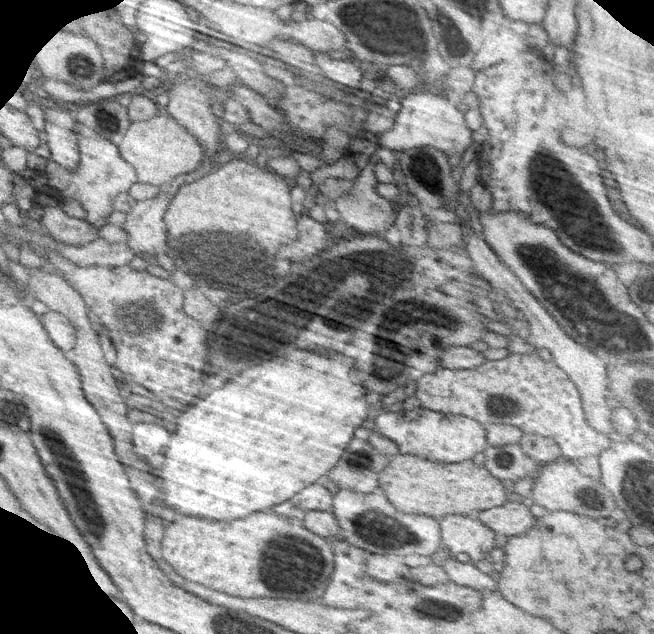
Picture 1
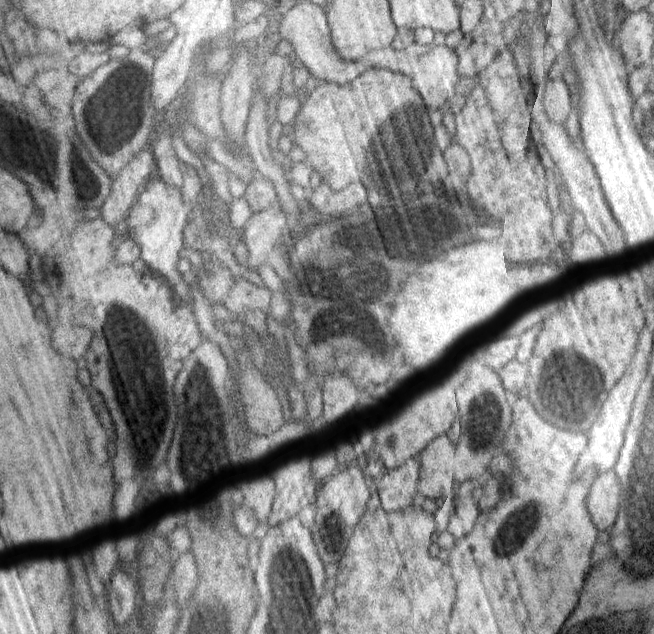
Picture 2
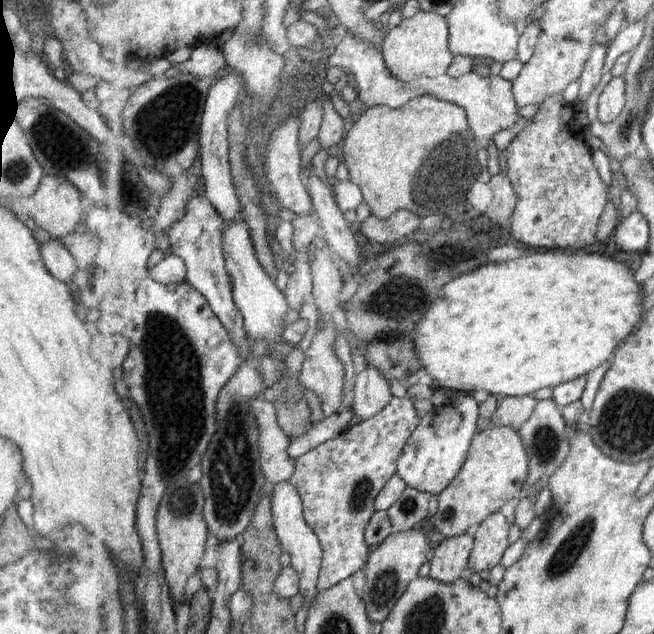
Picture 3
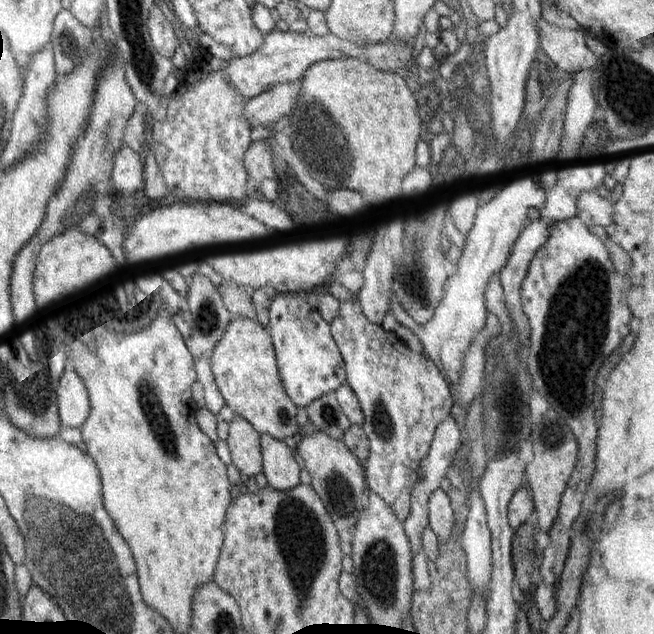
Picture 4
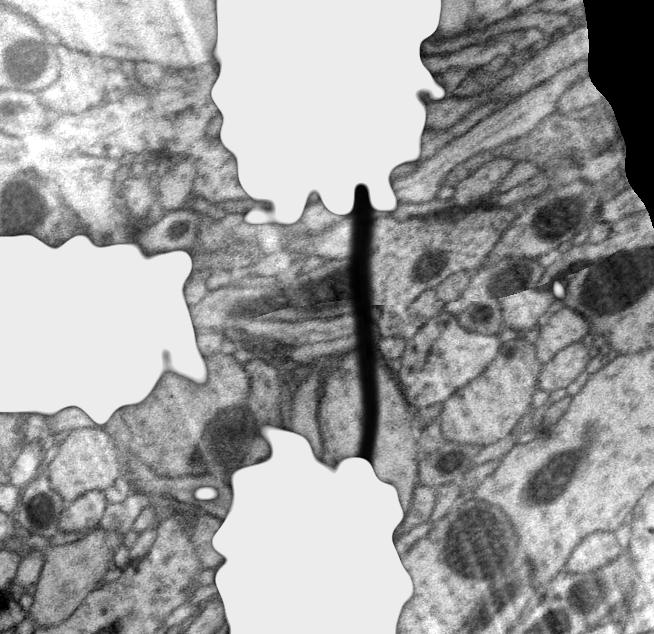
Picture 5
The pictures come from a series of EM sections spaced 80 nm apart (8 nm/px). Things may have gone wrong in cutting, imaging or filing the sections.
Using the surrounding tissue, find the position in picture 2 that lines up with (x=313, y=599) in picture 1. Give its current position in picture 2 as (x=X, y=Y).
(x=584, y=432)

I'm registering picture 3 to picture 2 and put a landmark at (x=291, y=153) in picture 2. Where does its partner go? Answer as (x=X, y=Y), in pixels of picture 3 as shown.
(x=343, y=176)

